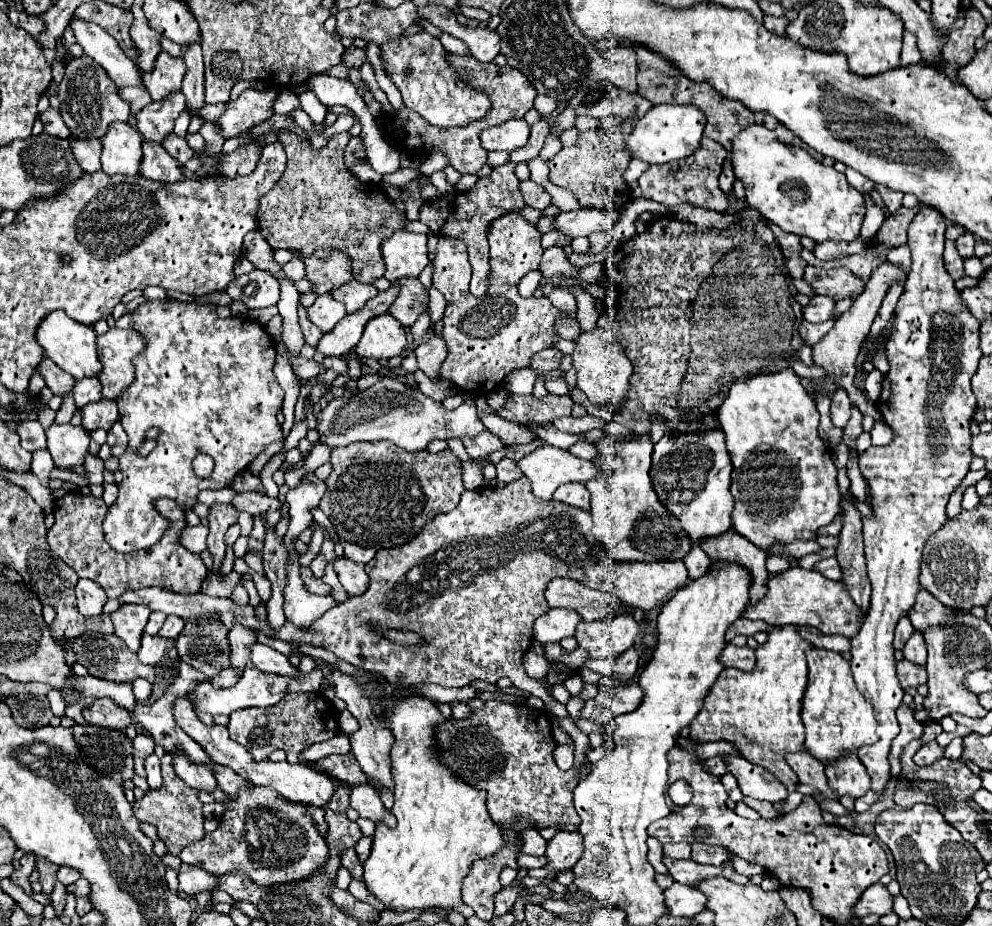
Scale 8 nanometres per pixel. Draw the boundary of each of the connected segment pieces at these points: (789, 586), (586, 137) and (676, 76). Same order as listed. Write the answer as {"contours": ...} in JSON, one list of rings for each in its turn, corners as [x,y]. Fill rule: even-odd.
{"contours":[[[[793,567],[785,573],[773,575],[769,579],[769,593],[755,607],[747,607],[743,617],[765,619],[771,625],[811,625],[825,635],[843,635],[853,639],[863,625],[865,613],[851,601],[843,581],[831,581],[815,569],[807,571],[803,567]]],[[[619,127],[619,129],[591,129],[579,133],[579,141],[573,147],[563,147],[551,161],[549,161],[549,179],[569,189],[583,207],[617,207],[619,203],[625,205],[629,197],[629,187],[623,181],[623,171],[627,169],[631,157],[623,155],[623,141],[631,129]],[[607,139],[607,141],[605,141]],[[615,139],[615,141],[613,141]],[[615,143],[615,145],[609,145]]],[[[633,45],[633,49],[637,53],[637,93],[643,95],[653,105],[661,105],[661,103],[679,105],[681,103],[681,105],[697,107],[707,117],[703,135],[713,139],[713,141],[717,141],[717,143],[721,143],[727,151],[731,151],[731,139],[741,129],[745,129],[745,127],[755,123],[753,113],[745,105],[739,105],[735,99],[727,99],[725,95],[719,95],[719,91],[715,91],[715,87],[711,87],[711,83],[707,83],[707,81],[695,83],[695,81],[687,79],[679,71],[679,67],[675,67],[669,59],[663,59],[663,55],[657,55],[649,47]]]]}

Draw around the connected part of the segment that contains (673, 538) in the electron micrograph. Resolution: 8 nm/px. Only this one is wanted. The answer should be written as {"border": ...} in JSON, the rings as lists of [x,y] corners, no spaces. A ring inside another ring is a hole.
{"border":[[[609,435],[596,443],[599,457],[593,463],[601,469],[599,477],[585,483],[591,493],[591,517],[593,535],[605,545],[609,555],[617,563],[629,561],[677,561],[691,549],[691,541],[679,527],[679,521],[659,503],[651,479],[651,451],[649,435],[641,435],[635,441],[615,441]]]}

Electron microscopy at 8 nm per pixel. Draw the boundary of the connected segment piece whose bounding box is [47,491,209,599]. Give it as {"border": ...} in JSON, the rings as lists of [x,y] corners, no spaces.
{"border":[[[77,491],[67,493],[65,497],[55,501],[55,525],[51,531],[47,531],[47,543],[55,555],[59,555],[69,567],[77,571],[79,577],[87,577],[95,583],[99,583],[109,597],[119,597],[125,589],[139,589],[139,587],[163,587],[175,593],[183,595],[195,595],[201,593],[201,583],[207,579],[207,567],[201,561],[199,555],[189,553],[181,543],[177,543],[177,537],[181,529],[187,525],[183,511],[179,505],[171,499],[159,499],[155,503],[157,511],[161,515],[169,517],[173,525],[165,531],[163,539],[143,551],[135,553],[119,553],[103,539],[101,523],[105,519],[105,501],[101,497],[93,495],[81,495]]]}

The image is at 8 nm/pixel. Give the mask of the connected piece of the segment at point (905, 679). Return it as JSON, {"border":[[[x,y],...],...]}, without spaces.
{"border":[[[907,659],[897,661],[897,679],[903,689],[907,689],[907,687],[917,689],[919,685],[927,683],[927,669],[923,665],[907,663]]]}

